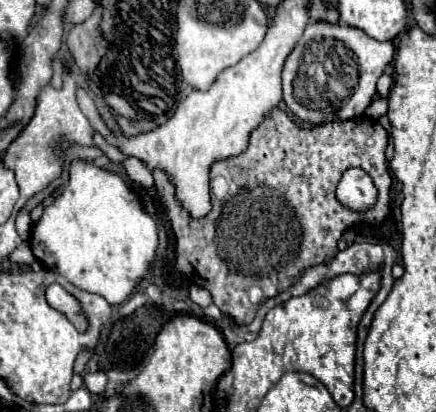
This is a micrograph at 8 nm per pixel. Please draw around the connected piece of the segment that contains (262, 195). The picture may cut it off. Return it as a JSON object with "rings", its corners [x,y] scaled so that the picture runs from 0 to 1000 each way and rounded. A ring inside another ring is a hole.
{"rings":[[[631,262],[576,320],[571,354],[553,379],[484,403],[484,427],[521,432],[530,461],[521,490],[489,476],[489,510],[470,529],[438,529],[401,481],[401,447],[356,408],[356,451],[388,510],[401,568],[397,660],[479,704],[498,748],[548,791],[576,786],[589,757],[589,738],[576,738],[567,718],[576,694],[594,694],[608,723],[631,718],[681,684],[704,650],[755,636],[773,617],[782,568],[805,544],[865,544],[892,519],[897,427],[883,359],[888,320],[860,291],[773,291],[690,311],[658,272]],[[810,403],[833,408],[869,461],[860,500],[828,519],[768,481],[787,417]],[[544,481],[562,481],[562,500],[557,485],[544,495]],[[521,500],[534,500],[530,515],[516,510]],[[576,510],[603,510],[603,519],[580,524]]]}

